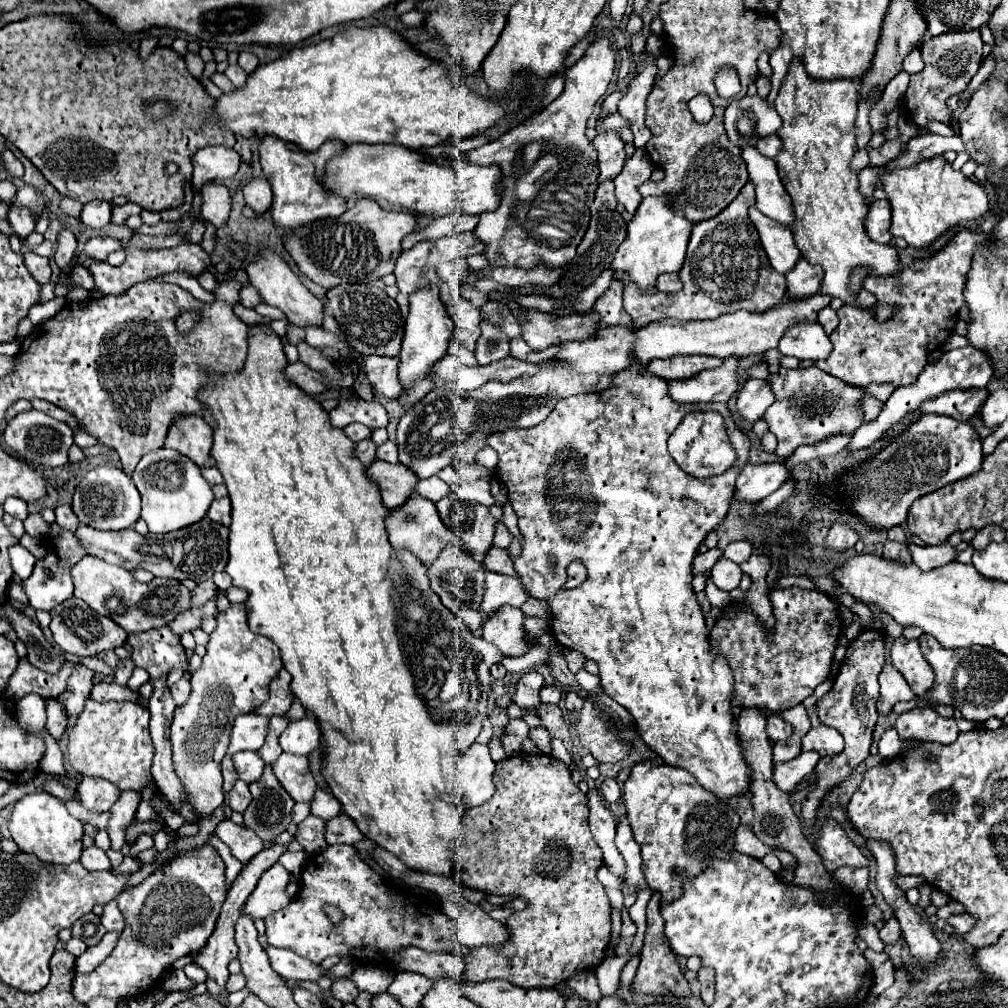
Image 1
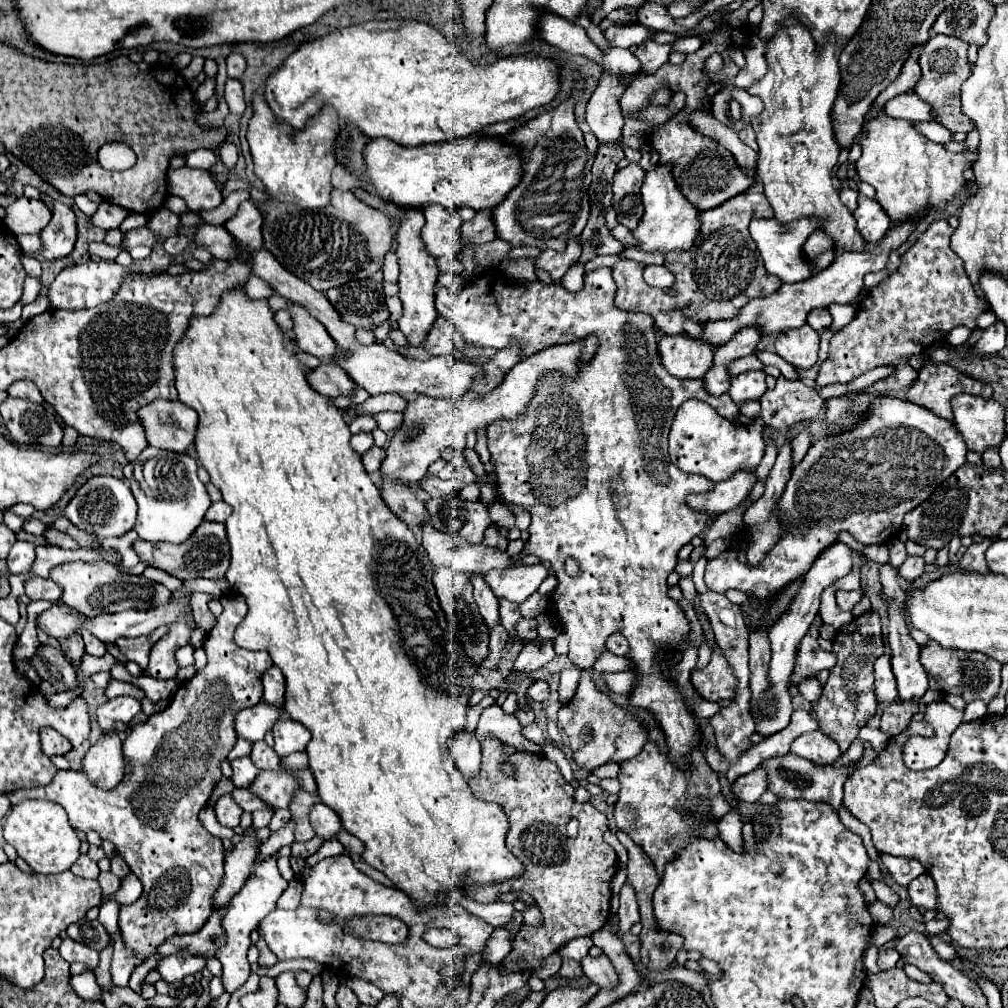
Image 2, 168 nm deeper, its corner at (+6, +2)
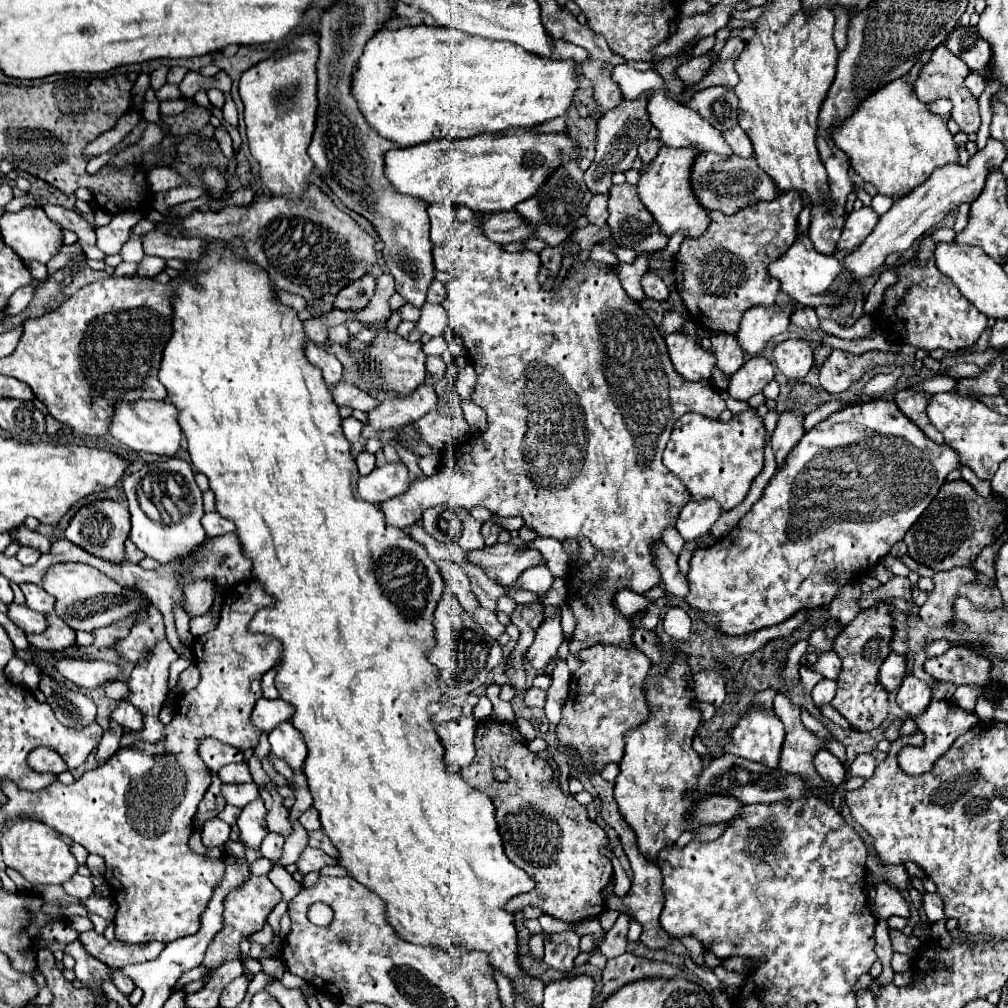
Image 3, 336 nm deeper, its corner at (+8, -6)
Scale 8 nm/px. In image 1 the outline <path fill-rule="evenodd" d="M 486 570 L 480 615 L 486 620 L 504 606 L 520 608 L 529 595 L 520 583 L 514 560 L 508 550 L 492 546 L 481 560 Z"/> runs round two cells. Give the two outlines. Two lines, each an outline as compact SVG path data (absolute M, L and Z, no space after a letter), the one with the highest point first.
M492 546L481 562L486 571L508 575L508 577L513 577L517 580L521 579L519 573L515 571L514 560L509 556L506 549Z
M486 571L484 593L480 603L480 615L486 620L504 606L520 608L529 595L520 580L508 575Z

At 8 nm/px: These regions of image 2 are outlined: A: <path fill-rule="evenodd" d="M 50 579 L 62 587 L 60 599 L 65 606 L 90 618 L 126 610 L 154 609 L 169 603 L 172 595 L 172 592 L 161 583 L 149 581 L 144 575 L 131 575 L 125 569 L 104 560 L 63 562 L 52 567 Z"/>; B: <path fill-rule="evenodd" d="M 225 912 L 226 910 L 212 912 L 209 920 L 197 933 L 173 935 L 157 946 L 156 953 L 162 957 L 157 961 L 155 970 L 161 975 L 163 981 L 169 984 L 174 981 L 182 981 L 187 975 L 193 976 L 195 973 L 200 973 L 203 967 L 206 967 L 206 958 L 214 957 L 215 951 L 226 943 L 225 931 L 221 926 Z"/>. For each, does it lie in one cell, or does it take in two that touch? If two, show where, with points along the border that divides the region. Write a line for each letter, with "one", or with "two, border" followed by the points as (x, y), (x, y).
A: one
B: two, border (162, 956), (175, 951), (188, 951), (194, 954), (201, 954), (205, 958)

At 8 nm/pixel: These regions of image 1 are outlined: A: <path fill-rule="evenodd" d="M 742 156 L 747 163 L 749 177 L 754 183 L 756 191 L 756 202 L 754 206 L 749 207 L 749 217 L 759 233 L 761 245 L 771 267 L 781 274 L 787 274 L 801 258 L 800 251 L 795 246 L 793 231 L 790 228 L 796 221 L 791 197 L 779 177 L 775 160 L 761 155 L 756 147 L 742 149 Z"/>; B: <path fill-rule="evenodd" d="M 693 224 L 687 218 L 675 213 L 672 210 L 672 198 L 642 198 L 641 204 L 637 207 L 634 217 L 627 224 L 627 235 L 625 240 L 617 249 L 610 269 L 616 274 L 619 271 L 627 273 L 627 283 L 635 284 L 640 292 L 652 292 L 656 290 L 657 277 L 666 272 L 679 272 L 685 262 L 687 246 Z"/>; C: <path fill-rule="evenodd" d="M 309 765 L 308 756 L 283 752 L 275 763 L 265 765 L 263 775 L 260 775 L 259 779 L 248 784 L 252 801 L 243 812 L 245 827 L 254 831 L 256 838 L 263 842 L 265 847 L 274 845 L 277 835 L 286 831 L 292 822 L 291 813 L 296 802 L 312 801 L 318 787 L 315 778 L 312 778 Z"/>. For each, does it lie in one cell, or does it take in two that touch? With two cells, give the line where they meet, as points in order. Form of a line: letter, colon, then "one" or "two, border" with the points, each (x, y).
A: two, border (754, 206), (772, 218), (789, 228)
B: one
C: two, border (272, 763), (274, 776), (286, 792), (296, 801)

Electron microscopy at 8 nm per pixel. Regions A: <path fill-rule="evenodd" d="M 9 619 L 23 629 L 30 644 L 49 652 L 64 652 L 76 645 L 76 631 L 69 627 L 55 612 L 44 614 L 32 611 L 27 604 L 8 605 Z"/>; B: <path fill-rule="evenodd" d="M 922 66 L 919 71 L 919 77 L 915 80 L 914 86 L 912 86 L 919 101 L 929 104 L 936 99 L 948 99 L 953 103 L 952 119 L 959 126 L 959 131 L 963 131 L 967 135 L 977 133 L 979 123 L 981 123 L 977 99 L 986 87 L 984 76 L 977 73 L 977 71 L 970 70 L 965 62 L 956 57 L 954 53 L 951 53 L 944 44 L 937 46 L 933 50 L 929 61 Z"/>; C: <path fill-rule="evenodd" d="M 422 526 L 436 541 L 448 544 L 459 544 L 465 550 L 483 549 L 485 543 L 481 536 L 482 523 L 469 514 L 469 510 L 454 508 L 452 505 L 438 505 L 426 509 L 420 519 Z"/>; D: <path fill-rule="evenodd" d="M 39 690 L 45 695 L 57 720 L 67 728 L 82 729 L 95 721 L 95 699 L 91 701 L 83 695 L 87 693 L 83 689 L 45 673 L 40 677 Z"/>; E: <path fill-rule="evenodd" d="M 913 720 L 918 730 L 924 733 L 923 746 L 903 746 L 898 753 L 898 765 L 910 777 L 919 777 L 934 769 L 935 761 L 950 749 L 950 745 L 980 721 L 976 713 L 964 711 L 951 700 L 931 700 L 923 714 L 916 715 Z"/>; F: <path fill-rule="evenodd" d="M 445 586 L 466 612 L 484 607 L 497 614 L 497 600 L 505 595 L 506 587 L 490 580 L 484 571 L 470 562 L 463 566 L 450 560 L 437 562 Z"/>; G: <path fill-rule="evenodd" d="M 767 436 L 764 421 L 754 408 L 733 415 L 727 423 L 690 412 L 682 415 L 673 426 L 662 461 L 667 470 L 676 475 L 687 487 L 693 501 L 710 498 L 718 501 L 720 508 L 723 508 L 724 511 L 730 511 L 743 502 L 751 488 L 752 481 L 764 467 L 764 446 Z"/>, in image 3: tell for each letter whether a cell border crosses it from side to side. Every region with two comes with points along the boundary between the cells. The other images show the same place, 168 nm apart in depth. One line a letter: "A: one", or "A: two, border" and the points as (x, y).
A: two, border (46, 614), (46, 629), (43, 632), (27, 634)
B: two, border (970, 70), (963, 82), (968, 90), (978, 97)
C: one
D: one
E: one
F: two, border (462, 566), (462, 570), (469, 577), (471, 589), (481, 605)
G: one

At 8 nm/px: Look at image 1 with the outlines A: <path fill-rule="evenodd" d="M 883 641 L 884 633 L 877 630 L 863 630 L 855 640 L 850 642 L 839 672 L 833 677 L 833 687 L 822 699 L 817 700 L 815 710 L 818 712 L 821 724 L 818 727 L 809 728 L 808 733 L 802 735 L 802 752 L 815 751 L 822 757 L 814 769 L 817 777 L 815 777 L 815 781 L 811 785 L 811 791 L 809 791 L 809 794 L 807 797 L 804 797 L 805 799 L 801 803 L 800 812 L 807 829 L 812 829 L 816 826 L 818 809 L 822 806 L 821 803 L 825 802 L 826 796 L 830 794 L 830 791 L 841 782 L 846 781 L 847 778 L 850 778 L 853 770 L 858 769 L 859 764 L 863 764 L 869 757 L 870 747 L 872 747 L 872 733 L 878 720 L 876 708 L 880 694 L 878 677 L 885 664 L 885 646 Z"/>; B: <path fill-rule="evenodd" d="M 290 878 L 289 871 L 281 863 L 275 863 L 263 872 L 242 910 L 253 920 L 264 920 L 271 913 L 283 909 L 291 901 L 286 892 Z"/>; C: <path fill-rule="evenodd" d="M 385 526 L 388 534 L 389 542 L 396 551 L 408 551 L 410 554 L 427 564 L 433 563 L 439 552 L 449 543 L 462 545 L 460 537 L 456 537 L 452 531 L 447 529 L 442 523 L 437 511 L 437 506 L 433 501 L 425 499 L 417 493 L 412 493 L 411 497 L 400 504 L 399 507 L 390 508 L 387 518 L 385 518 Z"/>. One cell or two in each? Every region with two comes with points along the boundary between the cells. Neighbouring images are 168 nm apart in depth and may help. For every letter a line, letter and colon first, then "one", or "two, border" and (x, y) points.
A: two, border (821, 724), (833, 727), (843, 739), (843, 748), (839, 752), (825, 755), (822, 758)
B: one
C: one

